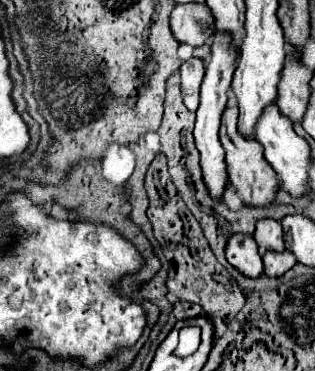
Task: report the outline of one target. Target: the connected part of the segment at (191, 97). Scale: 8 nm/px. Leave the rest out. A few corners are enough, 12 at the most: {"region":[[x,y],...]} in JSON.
{"region":[[198,57],[180,65],[182,97],[190,111],[198,107],[204,61]]}

